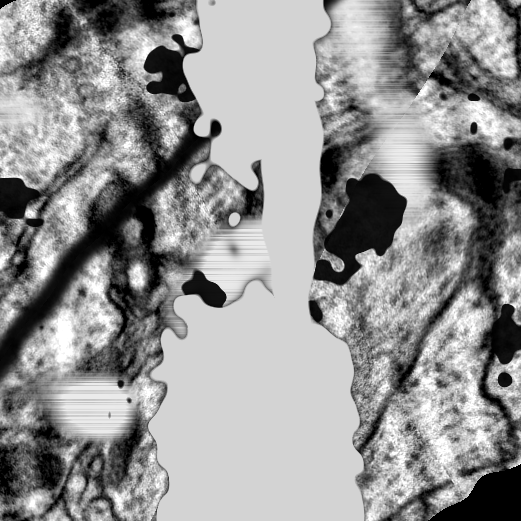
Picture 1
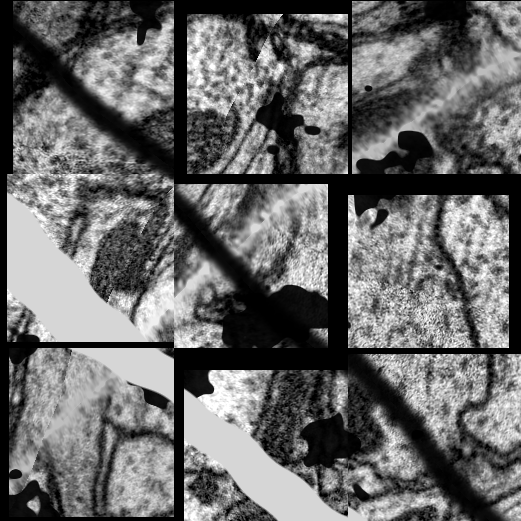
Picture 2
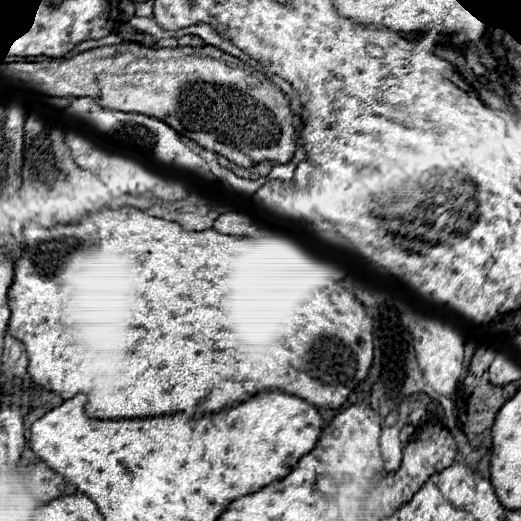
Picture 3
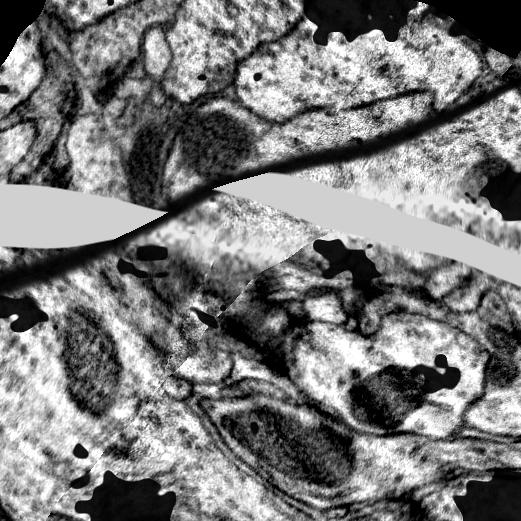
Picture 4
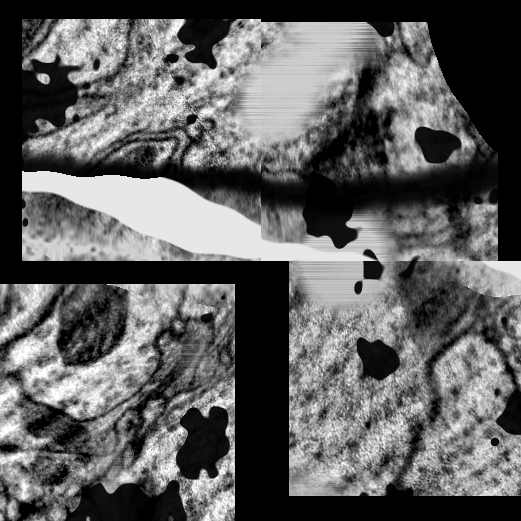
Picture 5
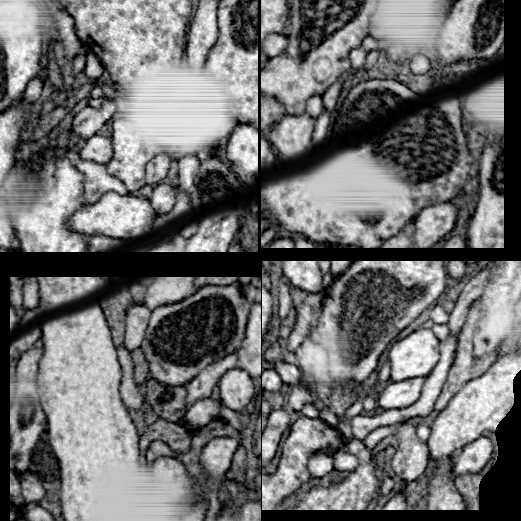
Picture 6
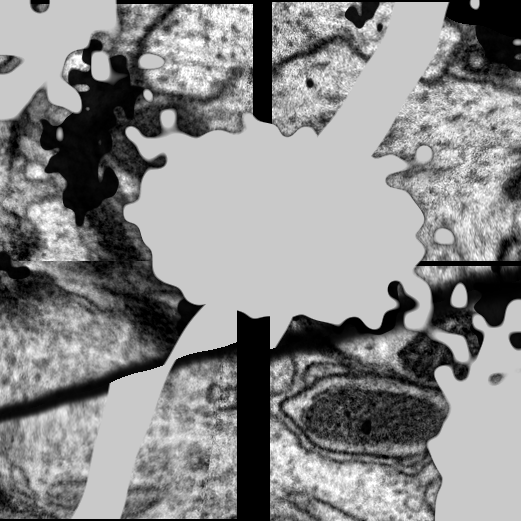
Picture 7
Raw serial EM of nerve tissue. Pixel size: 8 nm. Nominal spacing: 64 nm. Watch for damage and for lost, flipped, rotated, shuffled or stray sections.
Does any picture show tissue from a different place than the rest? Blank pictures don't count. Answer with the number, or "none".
6

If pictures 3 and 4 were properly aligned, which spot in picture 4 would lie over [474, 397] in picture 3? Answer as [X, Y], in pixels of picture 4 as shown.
[54, 108]

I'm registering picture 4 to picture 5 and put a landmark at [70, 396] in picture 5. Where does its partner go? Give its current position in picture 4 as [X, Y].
[465, 369]

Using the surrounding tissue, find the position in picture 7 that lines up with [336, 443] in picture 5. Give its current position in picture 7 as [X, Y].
[399, 129]

